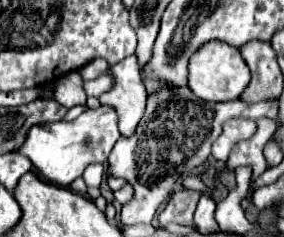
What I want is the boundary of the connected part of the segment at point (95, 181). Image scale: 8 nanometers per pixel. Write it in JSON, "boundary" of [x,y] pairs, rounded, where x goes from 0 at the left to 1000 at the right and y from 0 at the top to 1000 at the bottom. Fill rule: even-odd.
{"boundary":[[[320,692],[289,730],[289,755],[303,764],[310,789],[352,789],[366,751],[370,709],[359,692]]]}

